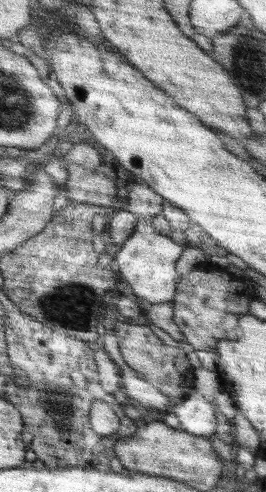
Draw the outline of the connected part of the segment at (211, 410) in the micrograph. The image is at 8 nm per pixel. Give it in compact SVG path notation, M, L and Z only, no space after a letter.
M195 391L178 403L174 403L169 410L177 416L182 431L208 437L215 433L215 399L207 398Z

